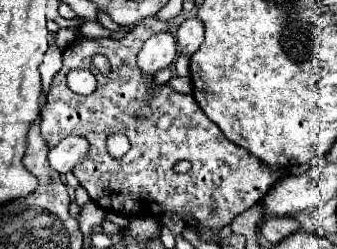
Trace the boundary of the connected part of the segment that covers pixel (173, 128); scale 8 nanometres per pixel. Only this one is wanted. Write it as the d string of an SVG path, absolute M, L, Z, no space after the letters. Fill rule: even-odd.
M146 17L120 39L118 37L76 39L72 45L68 45L62 53L62 57L64 57L62 69L54 75L54 83L48 89L46 103L40 113L42 137L48 141L48 147L56 147L68 135L86 137L86 141L90 143L90 151L83 162L74 168L73 173L84 189L88 191L90 201L94 201L98 207L116 211L116 213L124 213L128 217L160 217L162 213L178 213L184 221L194 219L204 229L212 229L216 233L224 225L228 225L236 215L240 215L242 211L256 205L262 199L262 195L266 195L266 191L282 177L282 169L278 169L278 171L270 169L268 165L254 159L246 149L228 141L224 137L224 133L218 129L218 125L214 125L214 121L210 121L204 115L204 111L198 107L198 103L192 95L182 95L168 85L154 85L154 79L146 79L146 75L142 75L142 71L138 71L136 55L142 49L144 41L148 37L152 37L154 33L160 33L168 27L170 27L168 21L160 21L156 17ZM94 55L108 57L108 61L110 61L108 75L102 75L94 67L94 63L92 63ZM74 67L86 67L96 75L98 89L92 95L76 95L68 89L66 73ZM138 111L142 115L136 119L134 115ZM112 133L122 133L130 139L130 151L118 159L108 155L108 151L106 151L106 139ZM182 159L188 159L192 163L192 169L184 175L178 175L172 169L172 165ZM212 203L218 207L216 215L212 215L212 211L208 213L208 207L212 209Z

